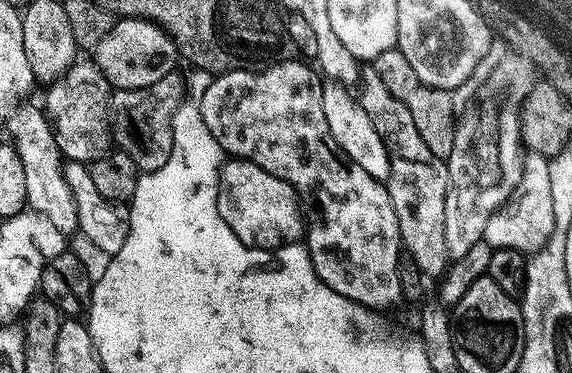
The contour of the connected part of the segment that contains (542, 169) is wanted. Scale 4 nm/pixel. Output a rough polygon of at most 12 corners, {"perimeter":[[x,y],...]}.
{"perimeter":[[526,150],[514,193],[484,224],[491,251],[552,236],[550,159]]}

